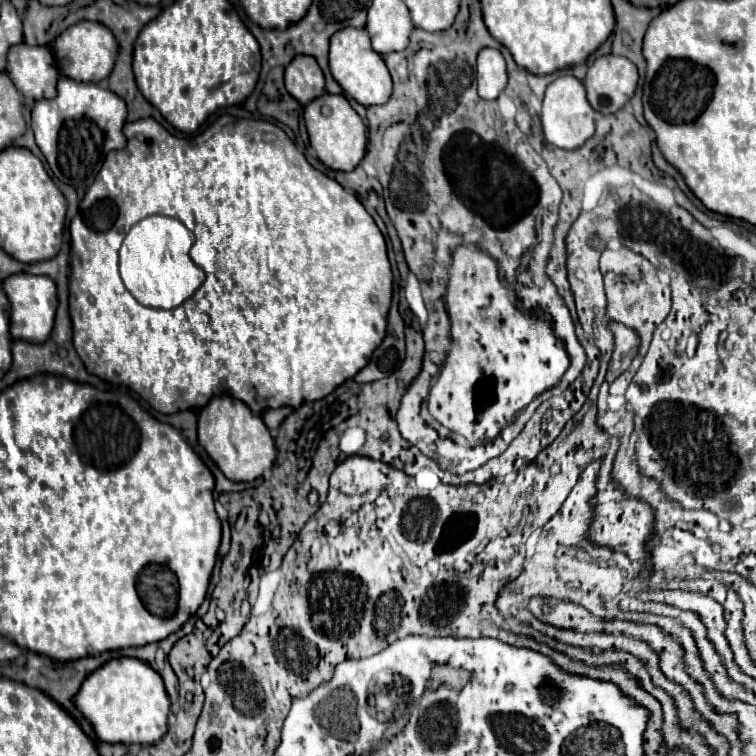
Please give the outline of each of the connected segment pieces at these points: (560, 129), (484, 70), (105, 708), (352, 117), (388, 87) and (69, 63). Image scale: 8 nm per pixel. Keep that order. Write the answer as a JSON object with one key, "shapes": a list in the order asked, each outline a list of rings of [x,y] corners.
{"shapes":[[[[562,75],[556,81],[552,81],[546,89],[544,101],[542,101],[542,129],[546,135],[546,141],[560,147],[560,149],[578,149],[594,135],[594,109],[590,107],[586,99],[586,89],[582,81],[578,81],[574,75]]],[[[482,49],[478,55],[478,95],[482,99],[496,99],[506,83],[506,63],[498,49]]],[[[122,657],[122,659],[112,659],[108,661],[104,667],[96,669],[92,675],[88,675],[88,679],[82,683],[80,691],[76,693],[76,699],[72,699],[76,709],[92,723],[94,733],[100,741],[106,743],[124,743],[124,745],[152,745],[158,739],[162,739],[162,735],[166,733],[166,721],[168,721],[168,713],[170,713],[170,701],[168,701],[168,693],[164,691],[164,683],[160,679],[160,675],[156,675],[156,671],[152,671],[152,667],[140,659],[134,657]]],[[[324,93],[322,97],[314,99],[312,103],[306,105],[304,111],[304,121],[306,129],[310,135],[310,145],[314,147],[318,159],[334,169],[334,171],[354,171],[358,163],[362,161],[366,153],[366,141],[368,141],[368,129],[360,115],[350,107],[344,95],[330,95]]],[[[346,27],[332,35],[330,39],[330,71],[332,77],[338,81],[338,85],[360,105],[370,107],[370,105],[384,105],[390,95],[392,95],[392,79],[388,73],[388,67],[372,47],[370,47],[370,37],[366,29],[354,29]]],[[[80,21],[72,27],[68,27],[54,43],[52,43],[52,51],[58,63],[60,73],[64,73],[66,69],[66,77],[82,81],[82,83],[100,83],[102,79],[106,79],[116,63],[116,55],[118,55],[118,43],[112,35],[110,29],[106,29],[102,23],[94,23],[94,21]]]]}

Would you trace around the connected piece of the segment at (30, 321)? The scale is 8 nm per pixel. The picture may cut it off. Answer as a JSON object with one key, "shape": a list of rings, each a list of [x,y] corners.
{"shape":[[[18,273],[18,275],[10,275],[2,283],[2,287],[12,303],[12,315],[10,315],[12,339],[24,339],[28,343],[44,343],[54,327],[54,317],[56,317],[56,307],[58,307],[56,283],[46,275]]]}

